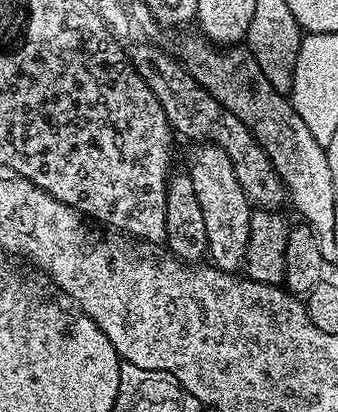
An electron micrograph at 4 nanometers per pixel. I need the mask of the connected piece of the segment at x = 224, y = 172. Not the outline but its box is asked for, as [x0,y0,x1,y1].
[190,143,254,274]

